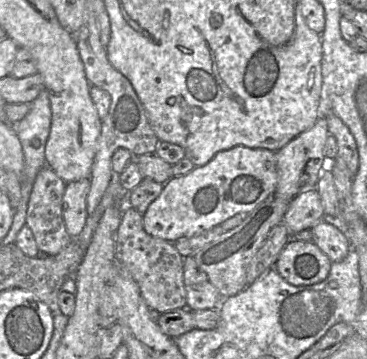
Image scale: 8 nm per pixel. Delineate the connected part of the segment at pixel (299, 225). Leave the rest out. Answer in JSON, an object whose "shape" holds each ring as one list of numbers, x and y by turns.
{"shape":[[312,189,290,201,282,223,292,238,301,231,311,229,323,217,324,208,320,195,317,189]]}

